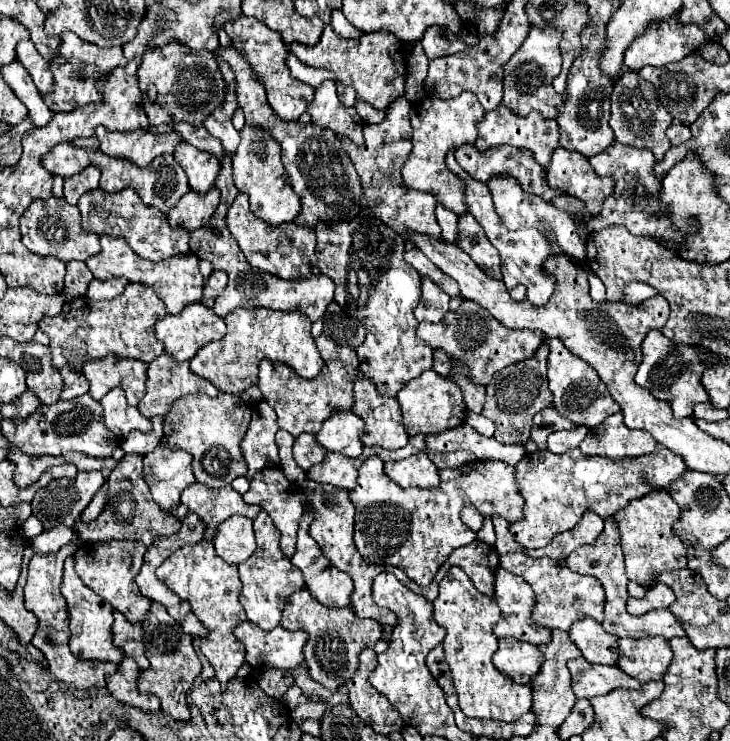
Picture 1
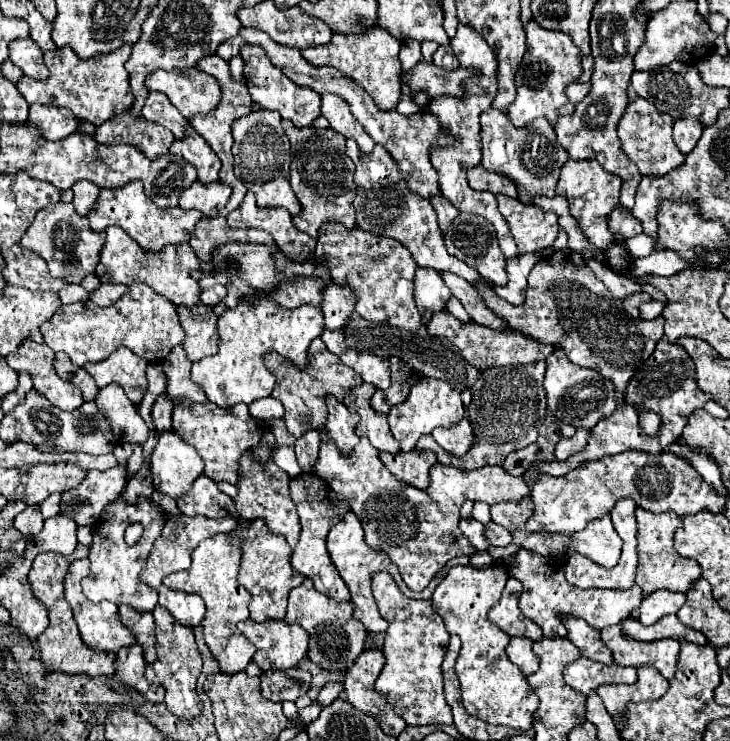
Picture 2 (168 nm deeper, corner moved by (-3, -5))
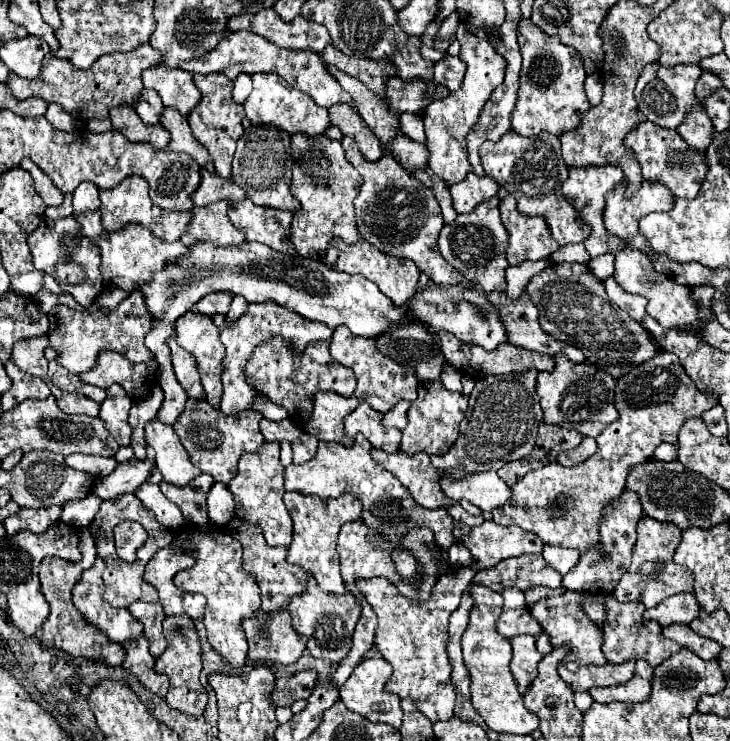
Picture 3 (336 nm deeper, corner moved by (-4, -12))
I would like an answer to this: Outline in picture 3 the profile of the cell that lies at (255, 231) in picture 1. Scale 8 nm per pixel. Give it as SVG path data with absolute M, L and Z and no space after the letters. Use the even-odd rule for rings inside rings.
M251 200L231 202L229 218L237 230L241 230L247 240L269 244L273 250L295 256L295 246L291 242L291 212L263 208Z

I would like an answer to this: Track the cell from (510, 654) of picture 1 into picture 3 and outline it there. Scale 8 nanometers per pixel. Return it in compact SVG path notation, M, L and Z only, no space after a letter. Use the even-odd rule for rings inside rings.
M515 636L511 638L511 646L513 646L511 672L523 694L531 680L537 676L537 664L543 656L537 652L533 636Z

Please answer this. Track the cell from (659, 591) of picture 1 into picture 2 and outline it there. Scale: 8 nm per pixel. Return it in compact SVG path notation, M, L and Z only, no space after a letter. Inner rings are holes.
M662 589L658 593L644 597L644 601L638 609L638 619L642 625L652 625L668 613L678 613L678 609L684 605L684 601L686 601L686 593Z

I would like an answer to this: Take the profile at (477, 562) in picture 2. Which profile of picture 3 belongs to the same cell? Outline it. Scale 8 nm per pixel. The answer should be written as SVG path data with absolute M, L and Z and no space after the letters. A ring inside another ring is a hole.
M455 568L443 574L435 588L431 590L431 598L427 602L411 602L401 596L385 578L369 578L359 580L359 590L365 594L367 602L375 610L379 624L375 646L383 654L383 658L393 666L393 674L385 684L385 690L397 694L399 698L411 698L419 712L423 712L433 724L439 720L453 718L455 690L451 686L451 668L447 658L447 620L451 612L457 610L463 590L475 578L473 568Z

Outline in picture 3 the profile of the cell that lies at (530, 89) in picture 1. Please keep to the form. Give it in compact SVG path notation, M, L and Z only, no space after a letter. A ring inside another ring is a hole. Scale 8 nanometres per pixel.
M531 20L519 22L519 46L523 54L519 100L513 114L513 130L521 136L535 136L545 130L555 136L575 128L581 116L591 108L583 90L585 70L579 52L561 44L555 36L547 36L543 30L535 28Z

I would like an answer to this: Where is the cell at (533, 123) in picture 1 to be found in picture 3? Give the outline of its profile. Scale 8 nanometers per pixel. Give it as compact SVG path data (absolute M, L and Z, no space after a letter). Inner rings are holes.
M511 130L499 142L483 142L479 148L479 156L485 174L497 180L511 196L515 196L517 210L521 214L545 216L551 228L551 236L559 246L583 242L587 238L587 226L577 220L579 216L575 208L561 194L561 184L567 178L569 168L561 156L561 144L557 136L541 132L537 136L523 138Z

